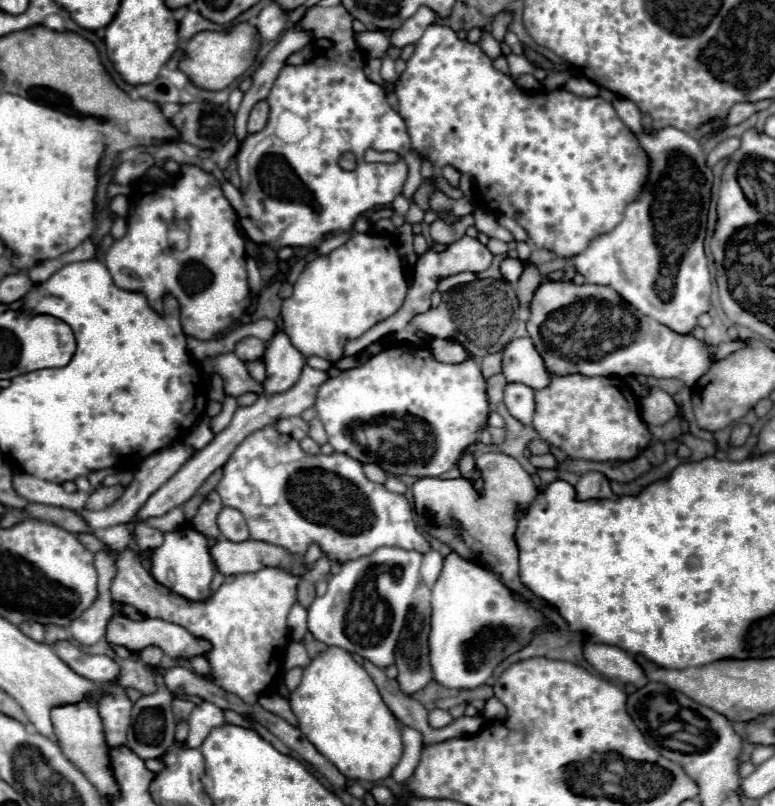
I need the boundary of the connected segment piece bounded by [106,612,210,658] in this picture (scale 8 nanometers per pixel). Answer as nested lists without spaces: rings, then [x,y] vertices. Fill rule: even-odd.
[[[114,614],[112,620],[106,626],[106,640],[110,644],[118,644],[128,648],[130,652],[138,654],[148,646],[160,646],[164,650],[164,654],[168,654],[170,658],[192,658],[192,656],[202,656],[206,652],[206,648],[210,648],[210,644],[206,644],[206,640],[194,640],[194,636],[190,636],[190,632],[186,632],[186,628],[160,620],[160,618],[142,618],[142,620],[132,620],[124,614]]]

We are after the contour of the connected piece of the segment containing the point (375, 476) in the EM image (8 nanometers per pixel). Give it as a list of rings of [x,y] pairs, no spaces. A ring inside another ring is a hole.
[[[364,464],[364,474],[366,474],[372,482],[378,482],[378,484],[382,484],[382,482],[386,480],[386,472],[384,472],[380,466],[376,466],[376,464]]]

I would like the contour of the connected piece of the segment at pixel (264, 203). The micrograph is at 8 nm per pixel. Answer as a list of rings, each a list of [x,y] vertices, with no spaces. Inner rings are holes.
[[[342,4],[330,8],[312,6],[298,26],[314,28],[316,38],[330,38],[334,46],[326,50],[324,56],[318,56],[306,64],[288,64],[282,68],[266,98],[270,113],[265,128],[258,134],[248,134],[236,154],[238,174],[242,180],[240,192],[244,196],[248,216],[262,230],[264,244],[268,244],[272,250],[280,250],[284,246],[316,246],[328,234],[350,232],[360,214],[376,206],[390,206],[392,200],[402,192],[408,174],[408,166],[404,162],[404,154],[410,150],[406,124],[400,114],[388,106],[386,88],[366,78],[366,56],[356,46],[352,16],[346,12],[346,8],[342,8]],[[366,148],[374,148],[378,152],[398,152],[400,160],[394,164],[368,164],[364,160]],[[344,152],[352,152],[356,156],[354,170],[340,168],[338,160]]]

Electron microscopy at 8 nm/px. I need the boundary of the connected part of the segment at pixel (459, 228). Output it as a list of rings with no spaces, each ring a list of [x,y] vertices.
[[[472,214],[470,216],[466,216],[466,218],[462,218],[460,222],[456,222],[456,224],[446,224],[444,220],[434,220],[432,224],[430,224],[430,236],[432,236],[432,240],[434,242],[440,242],[440,244],[450,244],[450,242],[454,242],[456,238],[458,238],[458,232],[464,232],[468,226],[472,226],[474,224],[474,218],[472,218]]]

